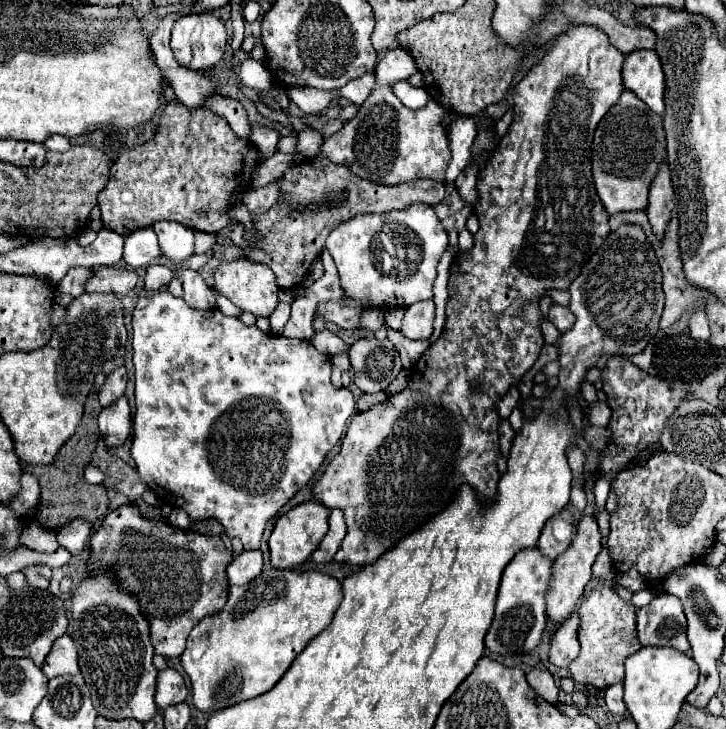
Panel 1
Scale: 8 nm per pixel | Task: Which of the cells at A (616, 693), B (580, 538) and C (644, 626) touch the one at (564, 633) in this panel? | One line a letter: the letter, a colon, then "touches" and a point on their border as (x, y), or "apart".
A: apart
B: touches (567, 617)
C: apart

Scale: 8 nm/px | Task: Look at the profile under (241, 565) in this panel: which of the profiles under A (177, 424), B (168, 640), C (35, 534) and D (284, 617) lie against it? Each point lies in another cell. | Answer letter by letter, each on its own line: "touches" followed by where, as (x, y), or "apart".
A: touches (251, 549)
B: touches (226, 572)
C: apart
D: touches (247, 581)

